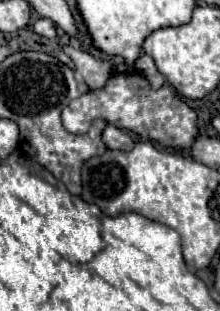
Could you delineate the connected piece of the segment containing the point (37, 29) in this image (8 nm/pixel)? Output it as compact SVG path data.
M39 18L39 20L33 24L33 32L39 34L39 36L45 36L45 38L57 38L55 24L53 24L49 18Z

